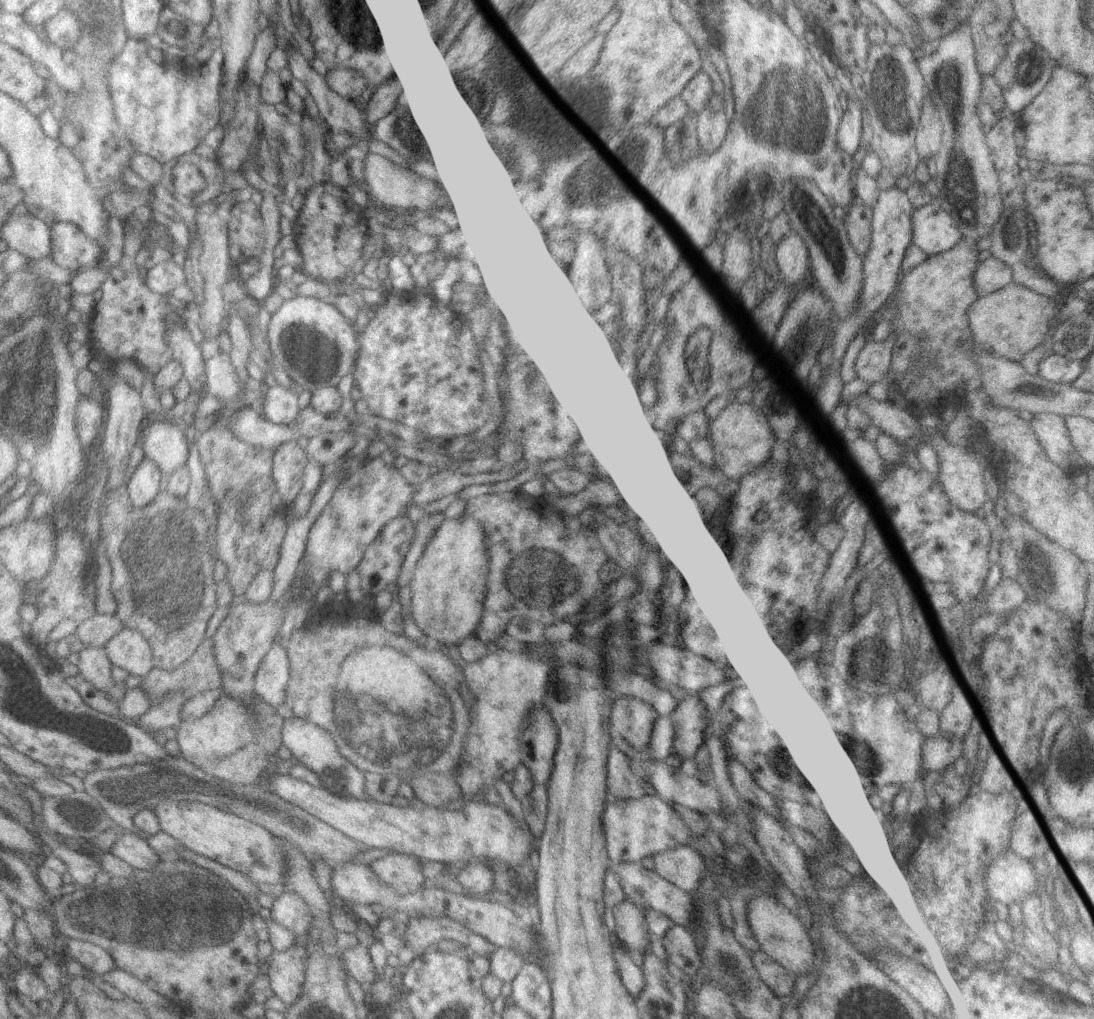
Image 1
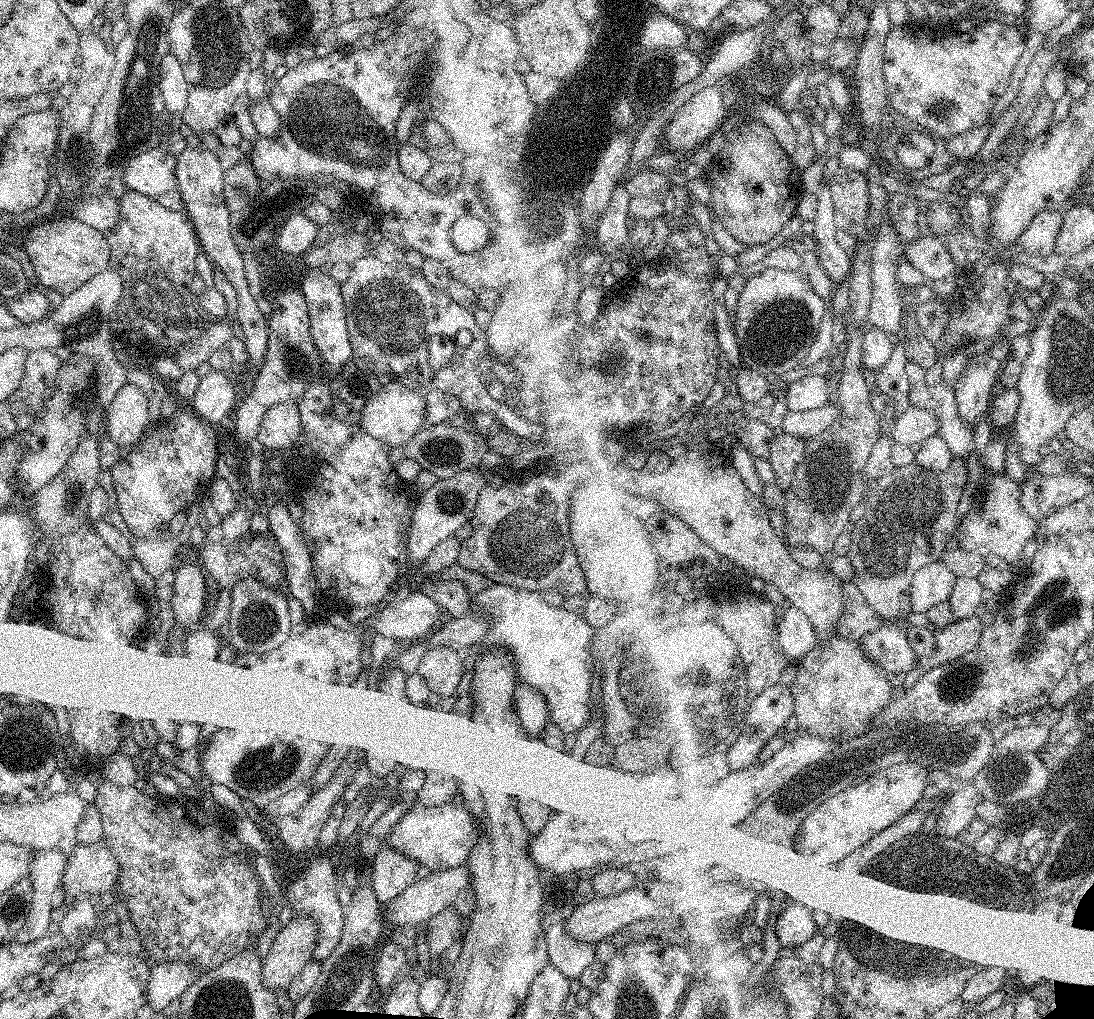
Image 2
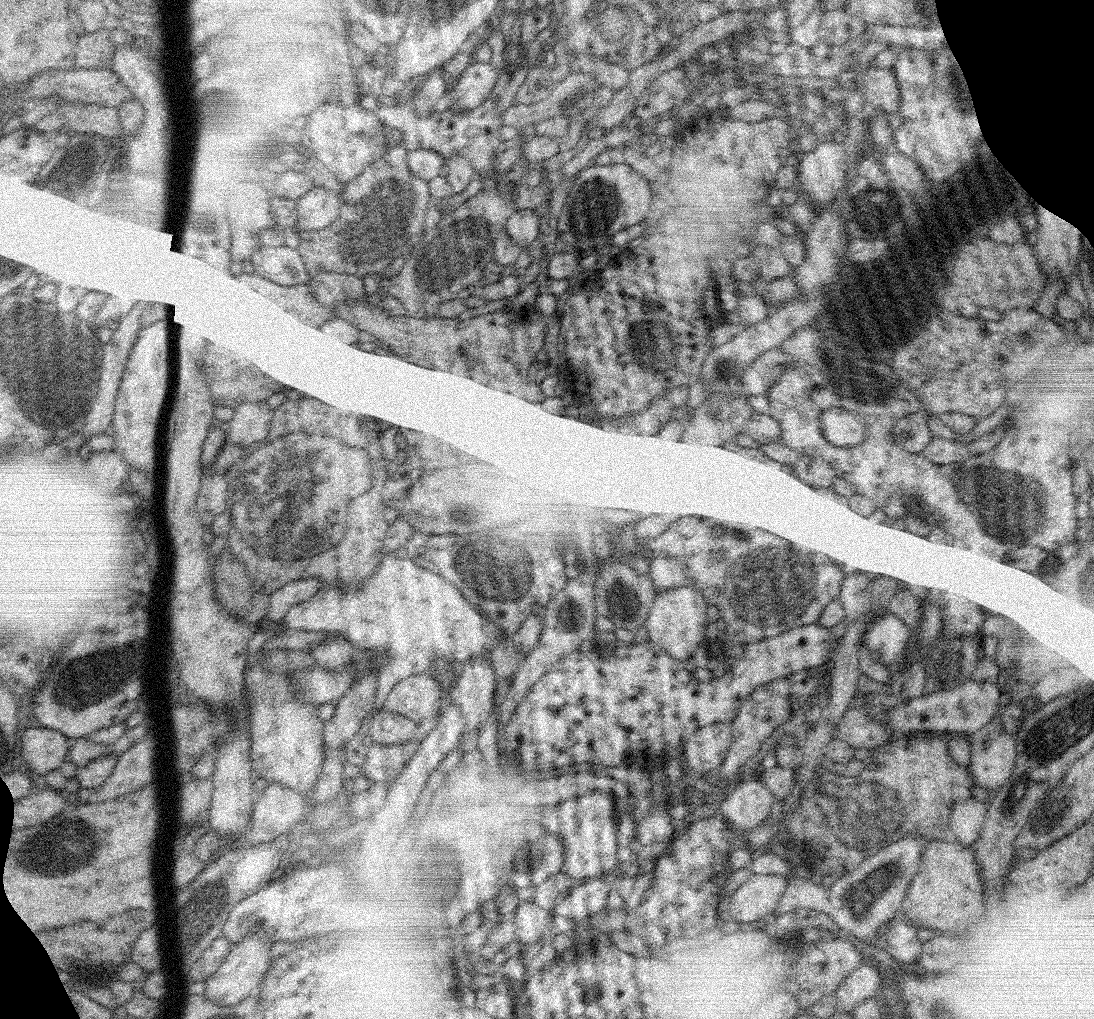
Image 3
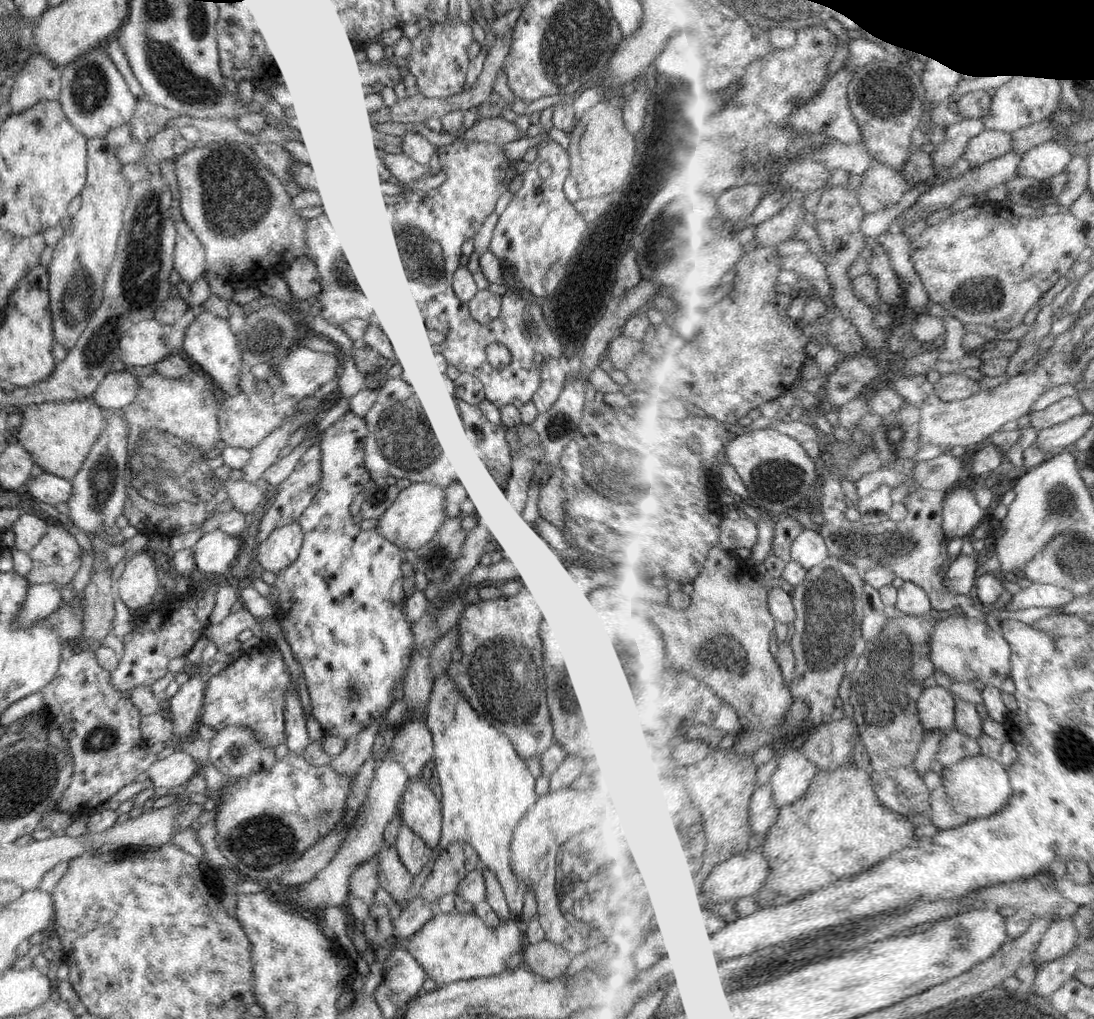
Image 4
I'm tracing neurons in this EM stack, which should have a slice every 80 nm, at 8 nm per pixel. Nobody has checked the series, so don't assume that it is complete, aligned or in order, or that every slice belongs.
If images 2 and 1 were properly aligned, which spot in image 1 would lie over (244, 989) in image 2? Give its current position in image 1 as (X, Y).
(845, 993)

